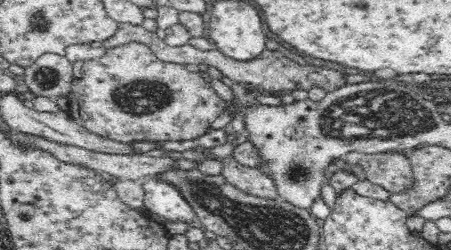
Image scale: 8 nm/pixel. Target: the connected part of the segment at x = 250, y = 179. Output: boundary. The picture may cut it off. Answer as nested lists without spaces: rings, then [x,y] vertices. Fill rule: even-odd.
[[[242,133],[233,143],[215,146],[215,148],[210,149],[214,156],[224,158],[220,175],[227,179],[229,184],[247,194],[261,198],[277,199],[276,185],[271,177],[267,177],[265,173],[261,173],[255,167],[245,166],[233,159],[233,148],[245,141],[247,141],[247,138]]]

